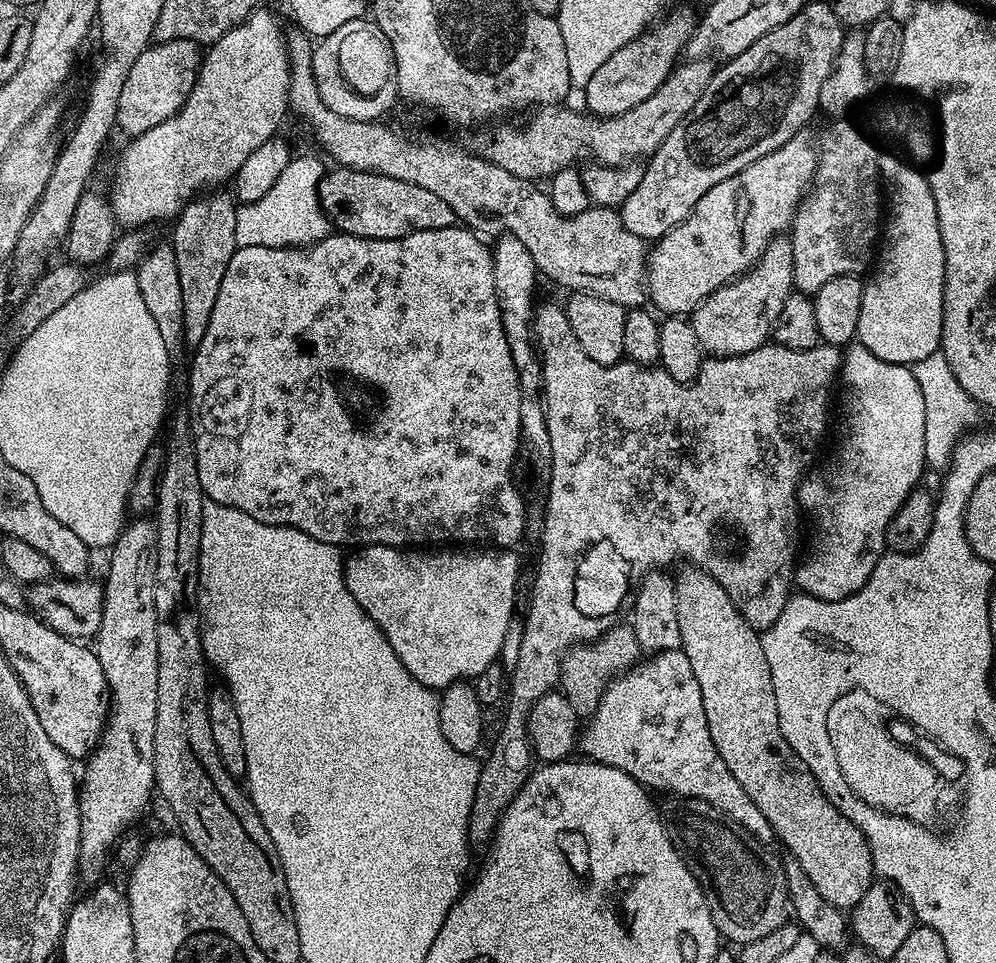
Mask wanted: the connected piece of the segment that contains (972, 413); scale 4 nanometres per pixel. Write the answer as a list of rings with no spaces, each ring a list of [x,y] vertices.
[[[935,352],[928,358],[922,358],[920,362],[911,365],[911,369],[914,379],[921,387],[926,409],[925,465],[931,471],[934,469],[942,472],[951,465],[952,452],[961,438],[974,426],[972,424],[976,420],[979,409],[972,397],[966,395],[958,386],[943,352]]]

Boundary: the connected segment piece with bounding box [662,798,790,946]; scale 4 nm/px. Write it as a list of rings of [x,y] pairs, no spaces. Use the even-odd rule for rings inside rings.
[[[668,798],[662,804],[662,812],[666,817],[664,820],[664,831],[668,833],[670,842],[679,852],[680,857],[686,861],[688,869],[694,874],[694,878],[700,884],[700,888],[704,891],[704,897],[708,903],[708,909],[712,915],[712,921],[716,927],[716,931],[720,933],[725,941],[733,940],[736,946],[743,946],[754,942],[758,938],[766,938],[766,934],[774,934],[774,930],[778,930],[778,926],[789,923],[790,920],[790,907],[788,901],[787,879],[784,876],[784,870],[781,861],[776,861],[770,853],[767,852],[765,845],[757,841],[755,836],[749,834],[742,825],[733,823],[729,817],[725,816],[723,812],[719,812],[714,806],[710,806],[705,800],[694,800],[691,798]]]

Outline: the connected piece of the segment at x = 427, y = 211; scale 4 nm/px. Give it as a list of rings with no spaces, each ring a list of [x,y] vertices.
[[[333,167],[320,179],[320,205],[328,215],[331,227],[346,236],[361,236],[371,240],[397,240],[411,232],[442,230],[457,223],[454,210],[421,186],[376,172],[357,172],[353,168]]]

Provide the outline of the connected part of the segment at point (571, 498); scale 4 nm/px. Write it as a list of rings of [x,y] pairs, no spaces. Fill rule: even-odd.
[[[542,303],[535,309],[535,316],[532,322],[532,335],[535,339],[535,345],[539,349],[539,358],[541,364],[541,378],[543,380],[543,404],[545,412],[546,430],[550,436],[550,454],[552,455],[551,472],[546,476],[548,481],[548,505],[544,508],[544,533],[540,536],[540,561],[536,564],[536,581],[532,584],[532,601],[528,604],[528,614],[524,619],[524,633],[522,642],[518,649],[517,665],[507,677],[506,688],[510,695],[507,697],[508,713],[504,716],[504,721],[500,724],[500,733],[496,736],[496,741],[492,744],[492,753],[488,756],[488,761],[483,761],[478,778],[478,790],[474,794],[474,806],[470,810],[468,819],[468,843],[487,845],[491,841],[495,831],[496,823],[500,821],[500,815],[510,806],[510,802],[522,790],[522,786],[528,781],[530,773],[534,768],[534,753],[532,751],[532,739],[528,736],[528,715],[538,698],[542,698],[547,692],[553,691],[557,687],[560,678],[560,661],[565,652],[573,646],[587,644],[597,640],[599,636],[604,635],[609,628],[613,627],[614,620],[610,617],[625,604],[633,595],[634,582],[639,582],[646,573],[653,570],[664,570],[675,560],[684,559],[689,565],[701,568],[703,572],[709,572],[730,594],[730,602],[750,622],[750,626],[757,630],[763,630],[778,620],[778,614],[786,606],[790,593],[794,588],[794,573],[798,563],[796,556],[796,543],[800,540],[800,516],[802,520],[802,509],[798,503],[798,489],[801,480],[806,473],[813,467],[812,459],[816,456],[816,451],[820,448],[820,443],[824,440],[824,431],[828,428],[828,387],[837,383],[840,375],[840,366],[842,363],[842,352],[839,347],[825,344],[823,342],[810,350],[790,350],[784,344],[769,342],[763,344],[760,348],[750,350],[746,354],[737,356],[712,356],[705,359],[700,365],[698,374],[695,378],[683,384],[670,376],[670,374],[659,366],[645,366],[642,364],[633,364],[631,360],[625,358],[618,364],[603,364],[594,362],[578,346],[578,338],[574,338],[574,330],[570,330],[568,313],[563,307],[556,304]],[[613,540],[620,543],[620,560],[612,556]],[[586,546],[592,546],[594,552],[594,566],[590,566],[590,590],[584,588],[586,598],[578,600],[588,600],[588,606],[582,606],[582,612],[578,612],[572,604],[572,596],[576,596],[578,588],[578,578],[584,574],[580,572],[574,576],[574,566],[580,565],[582,557],[586,555]]]

